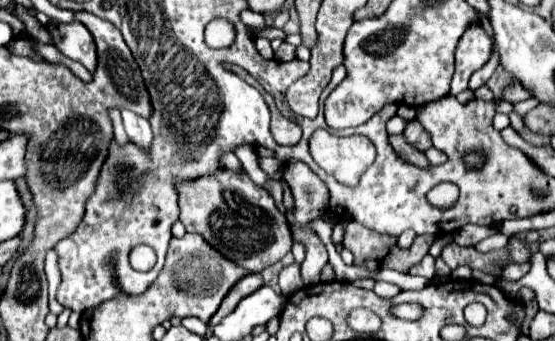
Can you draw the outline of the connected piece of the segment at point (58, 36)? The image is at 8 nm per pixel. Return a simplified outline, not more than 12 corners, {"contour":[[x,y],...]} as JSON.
{"contour":[[49,19],[45,27],[61,55],[93,73],[97,51],[79,21]]}

